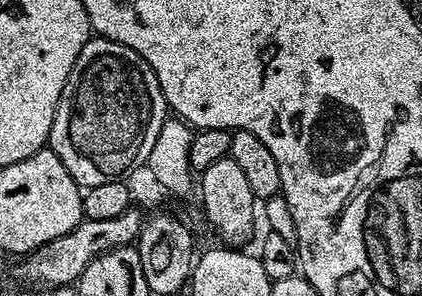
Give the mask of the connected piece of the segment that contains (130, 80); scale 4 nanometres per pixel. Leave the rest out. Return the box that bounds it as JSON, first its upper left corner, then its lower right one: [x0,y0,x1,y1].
[47,39,167,189]

